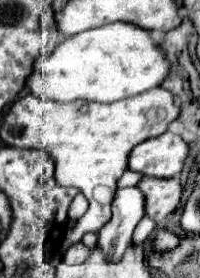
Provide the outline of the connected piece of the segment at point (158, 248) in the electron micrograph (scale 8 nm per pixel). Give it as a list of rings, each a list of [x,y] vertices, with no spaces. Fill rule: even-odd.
[[[160,229],[152,241],[152,251],[154,253],[166,253],[166,251],[174,249],[178,243],[180,243],[180,239],[176,235],[172,235],[166,229]]]

